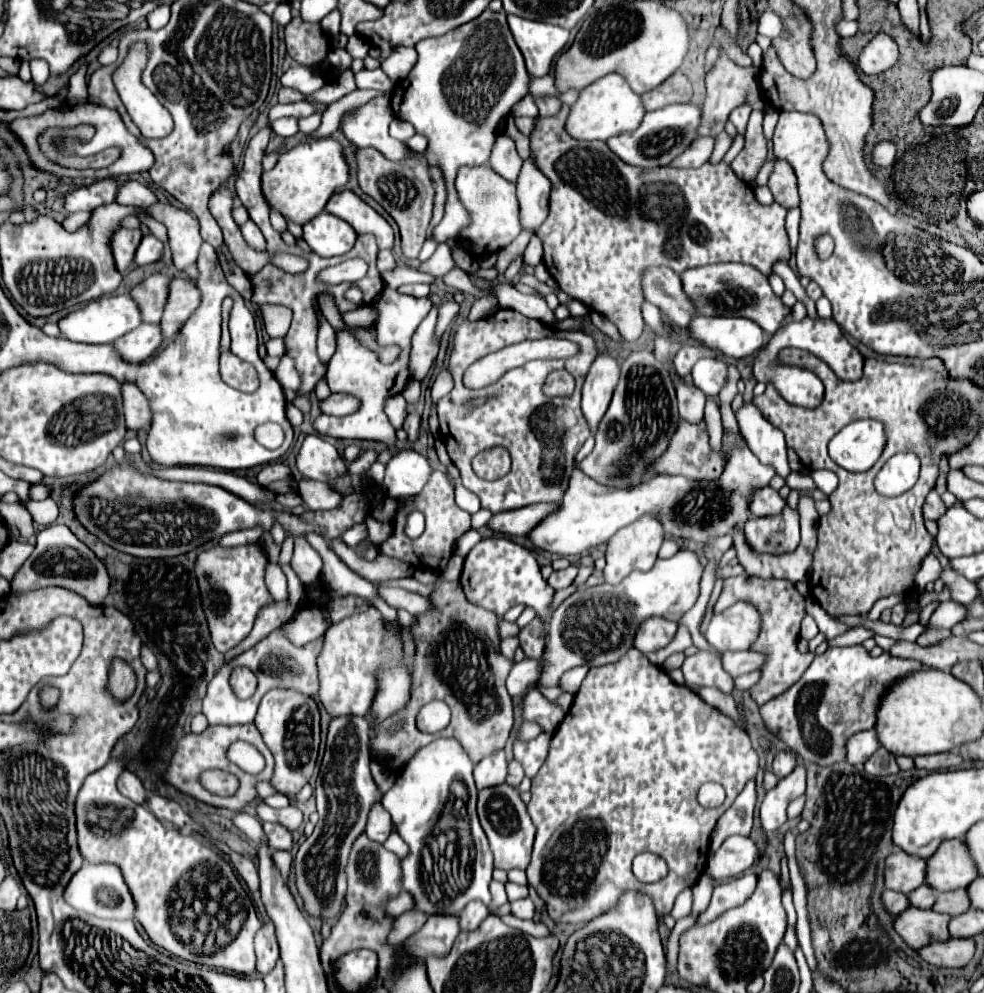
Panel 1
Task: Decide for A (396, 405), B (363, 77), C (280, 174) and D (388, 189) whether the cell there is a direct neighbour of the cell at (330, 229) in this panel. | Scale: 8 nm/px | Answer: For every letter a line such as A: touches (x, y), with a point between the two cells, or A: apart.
A: apart
B: apart
C: touches (313, 216)
D: apart

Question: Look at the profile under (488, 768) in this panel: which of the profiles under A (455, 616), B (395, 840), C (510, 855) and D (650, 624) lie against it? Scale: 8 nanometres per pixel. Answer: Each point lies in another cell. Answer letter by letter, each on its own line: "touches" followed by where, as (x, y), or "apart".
A: touches (489, 755)
B: apart
C: touches (492, 785)
D: apart

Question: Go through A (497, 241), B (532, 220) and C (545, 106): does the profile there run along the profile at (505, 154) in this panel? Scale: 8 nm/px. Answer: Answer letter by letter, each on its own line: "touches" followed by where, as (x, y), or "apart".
A: touches (501, 175)
B: touches (519, 172)
C: apart

